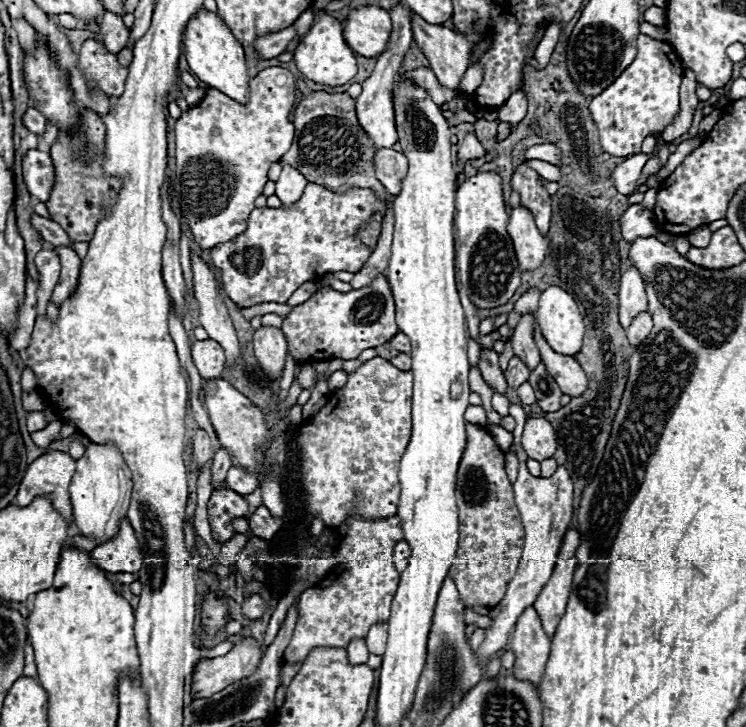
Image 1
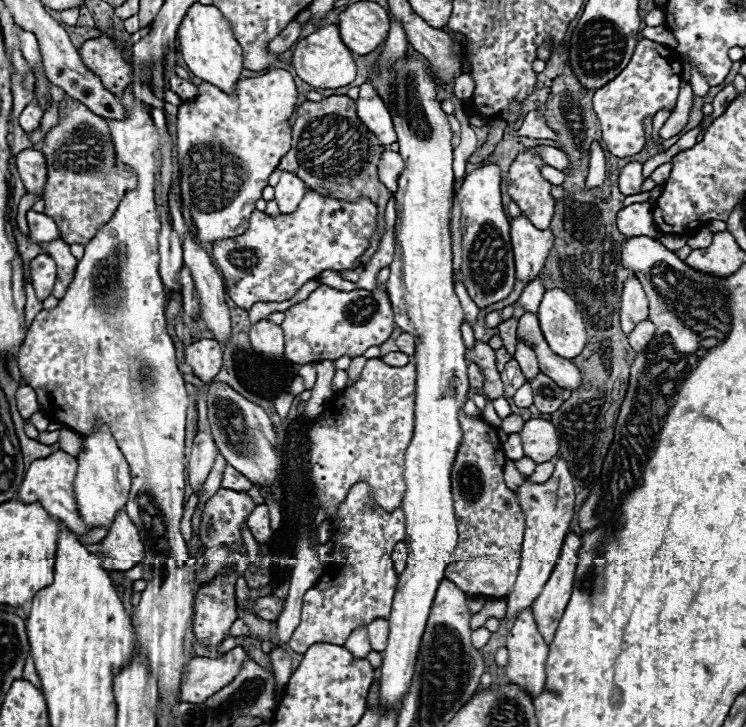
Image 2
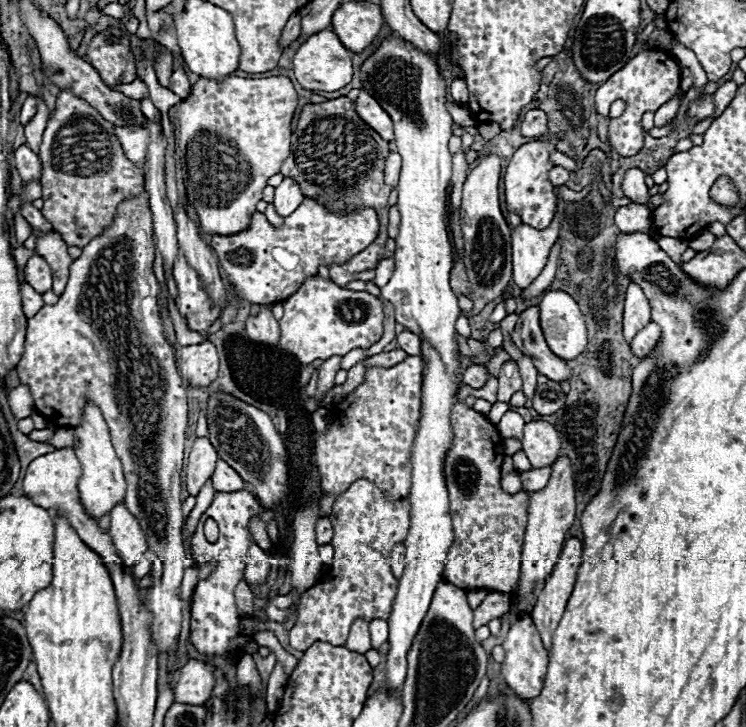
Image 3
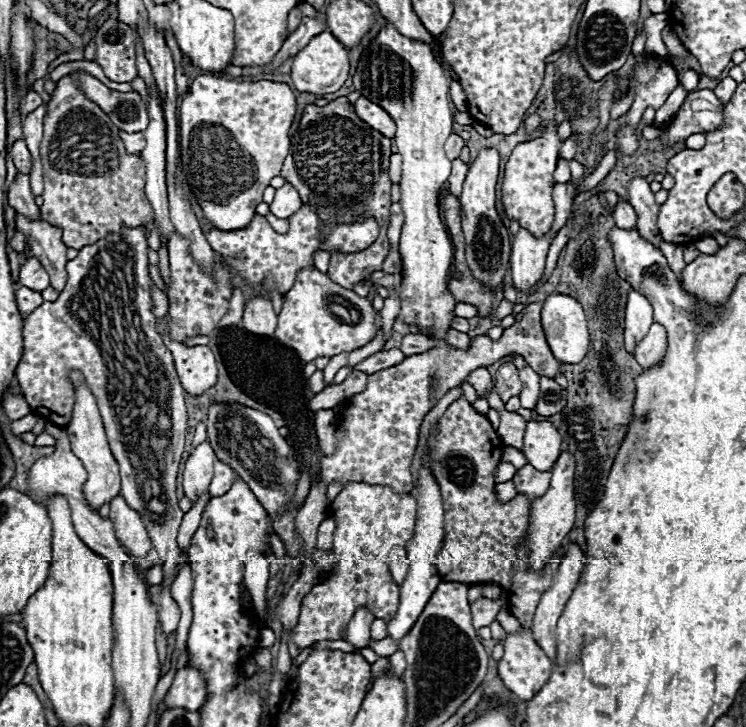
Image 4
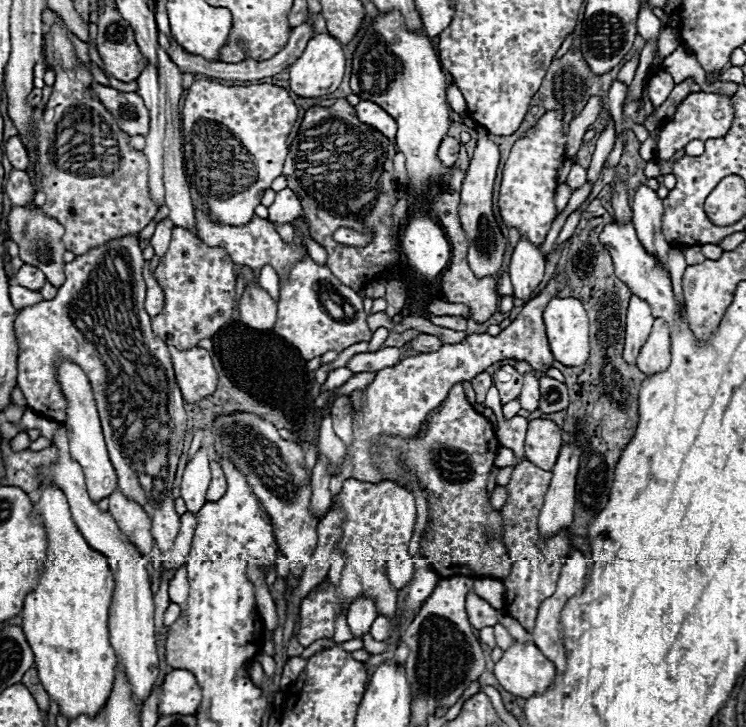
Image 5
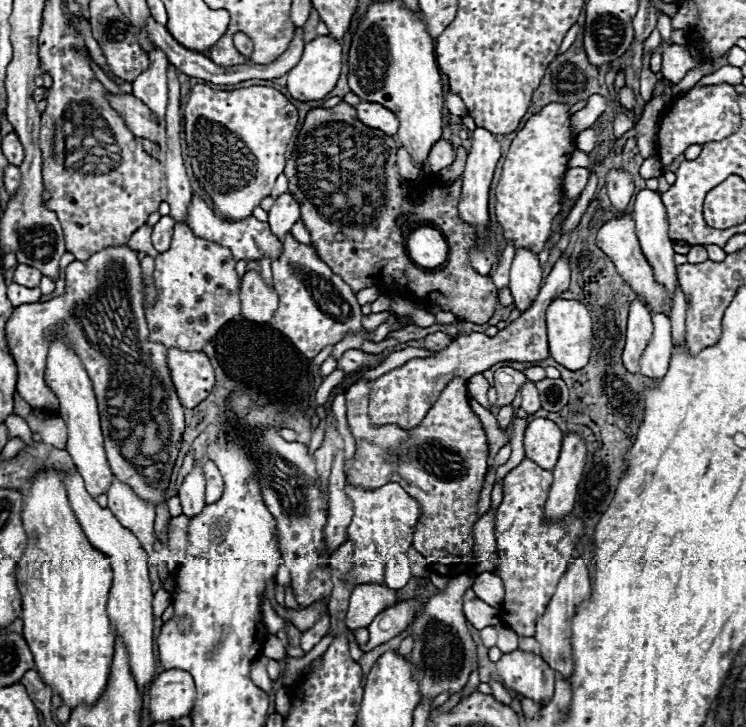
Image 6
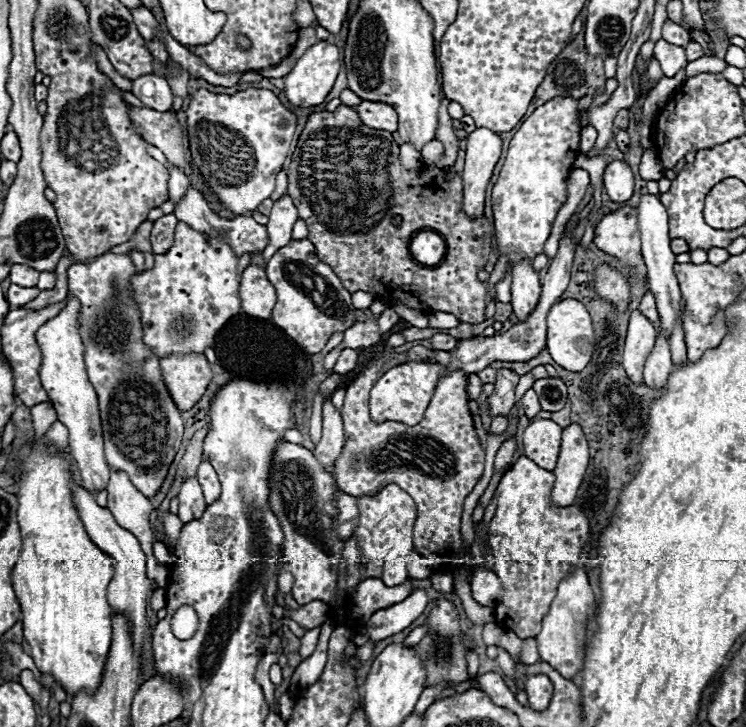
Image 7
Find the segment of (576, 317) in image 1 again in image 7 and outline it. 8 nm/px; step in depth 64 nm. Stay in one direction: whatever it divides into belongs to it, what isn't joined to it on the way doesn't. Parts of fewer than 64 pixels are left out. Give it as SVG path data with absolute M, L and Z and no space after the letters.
M560 300L552 306L548 314L548 340L546 348L556 364L560 364L568 372L580 372L588 366L592 354L594 354L594 328L588 310L578 300Z

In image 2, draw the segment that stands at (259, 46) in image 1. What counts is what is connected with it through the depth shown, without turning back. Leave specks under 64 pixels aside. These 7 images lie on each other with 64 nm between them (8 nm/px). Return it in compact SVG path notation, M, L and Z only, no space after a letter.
M292 20L272 42L270 42L270 52L274 52L274 54L282 54L284 50L288 50L298 38L300 38L300 32L302 32L302 26L296 22L296 20Z

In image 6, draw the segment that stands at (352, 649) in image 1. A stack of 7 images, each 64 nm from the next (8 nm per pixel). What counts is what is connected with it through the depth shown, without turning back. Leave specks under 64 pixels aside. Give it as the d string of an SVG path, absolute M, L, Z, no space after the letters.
M360 584L354 588L348 614L346 614L346 626L350 630L366 628L374 616L388 606L396 604L400 598L398 590L392 590L382 584Z

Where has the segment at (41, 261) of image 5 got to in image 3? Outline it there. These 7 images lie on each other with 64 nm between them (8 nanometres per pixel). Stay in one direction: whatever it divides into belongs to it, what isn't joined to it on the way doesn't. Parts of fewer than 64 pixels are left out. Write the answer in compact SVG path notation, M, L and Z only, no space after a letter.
M50 230L46 234L36 234L36 250L34 252L48 262L48 266L52 270L52 280L54 280L52 290L60 296L62 288L66 286L66 280L68 280L68 266L72 264L72 258L68 256L66 242L54 230Z

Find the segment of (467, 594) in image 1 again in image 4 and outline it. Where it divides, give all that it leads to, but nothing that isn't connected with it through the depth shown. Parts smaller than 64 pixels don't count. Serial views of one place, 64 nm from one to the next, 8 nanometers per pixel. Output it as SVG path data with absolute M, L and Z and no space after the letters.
M460 396L458 400L454 400L454 402L448 406L448 410L442 414L442 418L438 420L436 436L428 442L426 464L428 464L428 468L430 468L430 472L432 472L434 480L436 480L436 484L438 484L438 488L440 488L440 494L442 494L442 508L444 508L444 544L442 544L442 550L436 554L436 568L438 568L438 572L440 572L442 580L450 580L450 582L458 580L458 582L466 582L466 584L486 584L486 582L490 582L490 584L498 584L498 586L502 586L504 590L508 590L508 586L510 586L510 582L512 582L512 578L514 578L514 560L516 560L514 548L518 546L522 534L526 532L530 502L526 500L526 496L516 496L514 500L510 500L510 502L506 502L506 504L500 504L500 502L496 500L496 494L494 494L494 484L496 484L496 482L494 482L494 472L496 472L496 466L500 464L502 448L504 448L504 444L502 444L500 436L496 434L496 430L492 428L492 424L488 422L488 418L486 418L484 414L476 412L476 410L470 406L470 402L466 402L464 396Z

